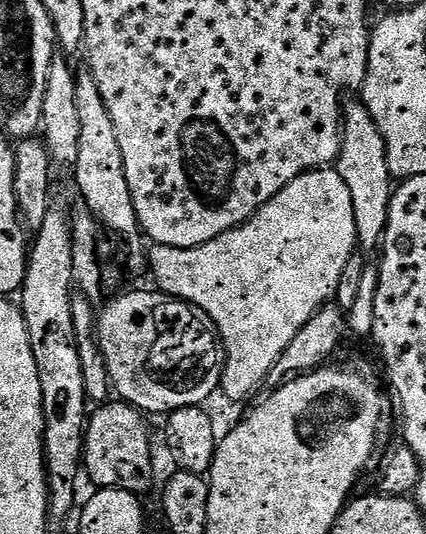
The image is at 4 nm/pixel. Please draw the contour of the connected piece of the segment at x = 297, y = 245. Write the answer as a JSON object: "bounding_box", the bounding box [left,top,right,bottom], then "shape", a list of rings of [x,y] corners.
{"bounding_box":[149,168,357,402],"shape":[[[320,168],[317,170],[307,170],[301,176],[297,176],[297,180],[290,182],[285,188],[281,188],[281,192],[277,192],[277,196],[273,196],[273,200],[269,200],[257,211],[256,214],[248,222],[241,223],[237,228],[233,228],[229,232],[225,232],[221,236],[217,236],[213,240],[209,240],[209,244],[201,244],[200,246],[194,246],[193,248],[173,248],[172,246],[156,246],[152,245],[149,250],[149,270],[155,273],[154,285],[158,287],[162,293],[170,294],[172,298],[180,298],[182,302],[189,302],[192,306],[197,306],[199,309],[204,310],[211,321],[215,324],[215,329],[222,341],[223,349],[225,351],[225,361],[223,364],[223,381],[221,383],[221,394],[224,394],[227,398],[232,398],[233,401],[239,402],[242,398],[247,398],[255,389],[258,388],[262,382],[268,381],[271,370],[277,364],[277,360],[281,356],[281,352],[285,352],[285,348],[289,348],[289,344],[293,340],[293,336],[297,336],[297,332],[301,332],[301,328],[305,328],[305,324],[309,324],[309,320],[313,317],[322,306],[328,305],[336,297],[338,292],[338,281],[341,280],[341,272],[345,272],[345,264],[349,264],[352,258],[357,254],[357,228],[353,224],[353,199],[349,196],[349,188],[345,188],[345,180],[341,180],[338,169],[335,168]]]}

